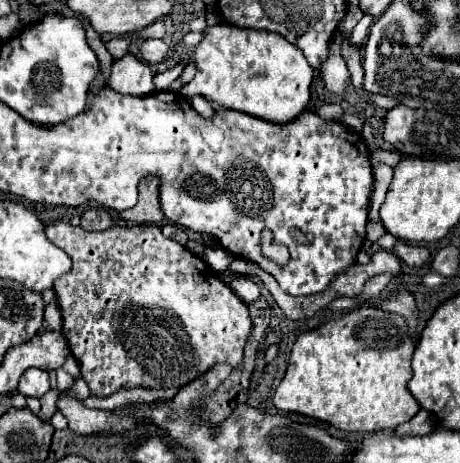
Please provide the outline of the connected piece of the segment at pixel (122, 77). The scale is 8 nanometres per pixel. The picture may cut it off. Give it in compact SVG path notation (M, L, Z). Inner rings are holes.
M126 53L124 57L116 59L110 73L110 87L122 95L148 95L154 91L152 83L154 71L148 63L138 59L134 53Z

